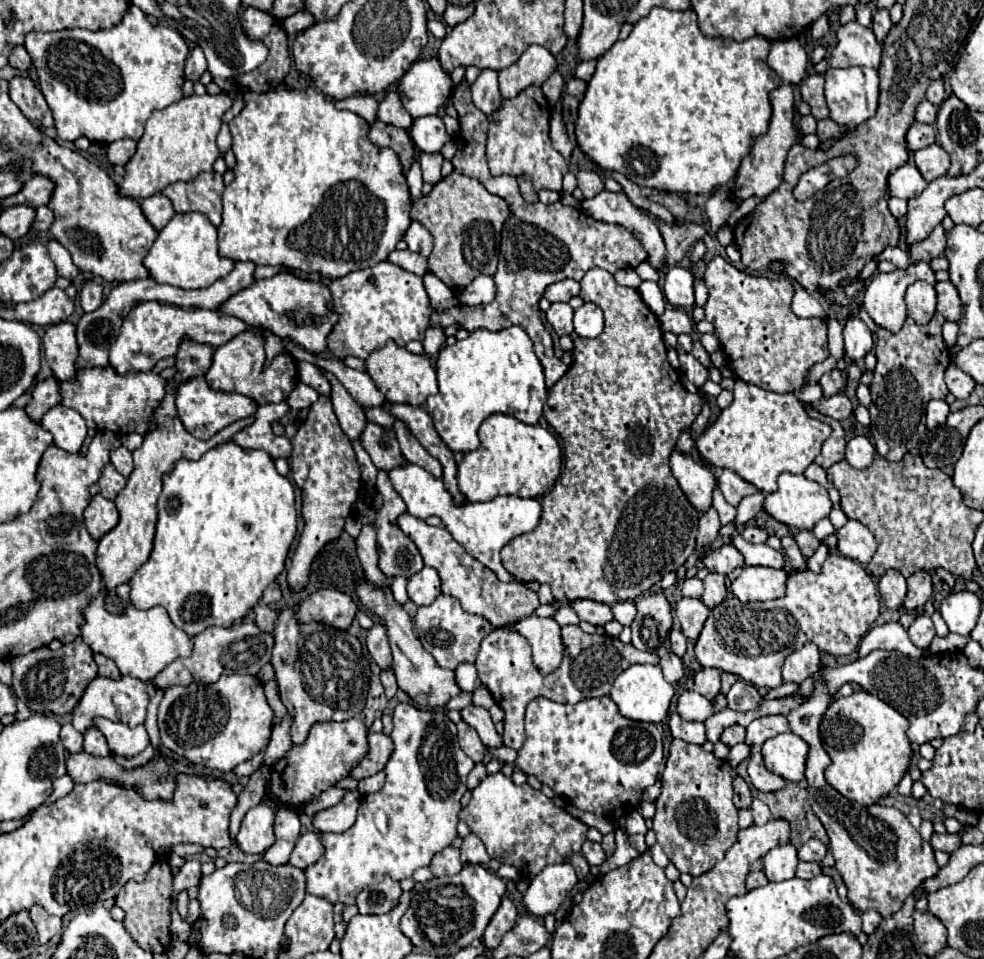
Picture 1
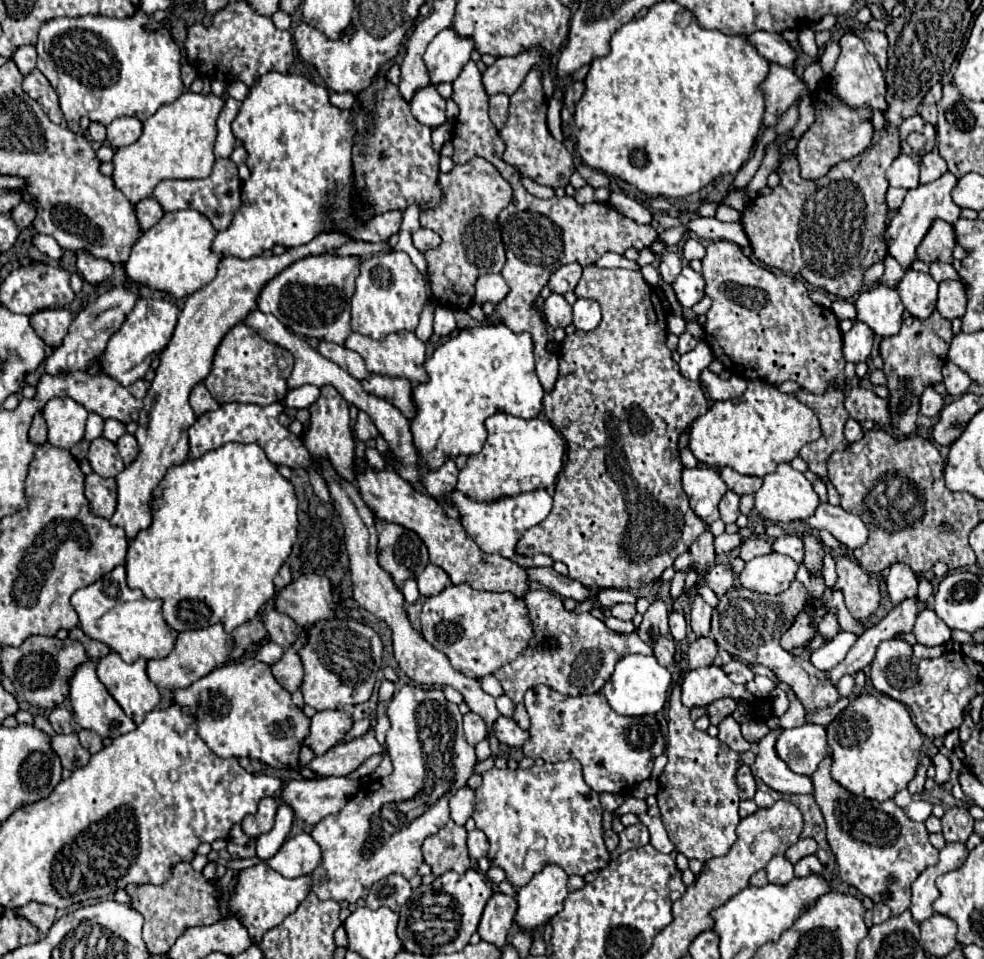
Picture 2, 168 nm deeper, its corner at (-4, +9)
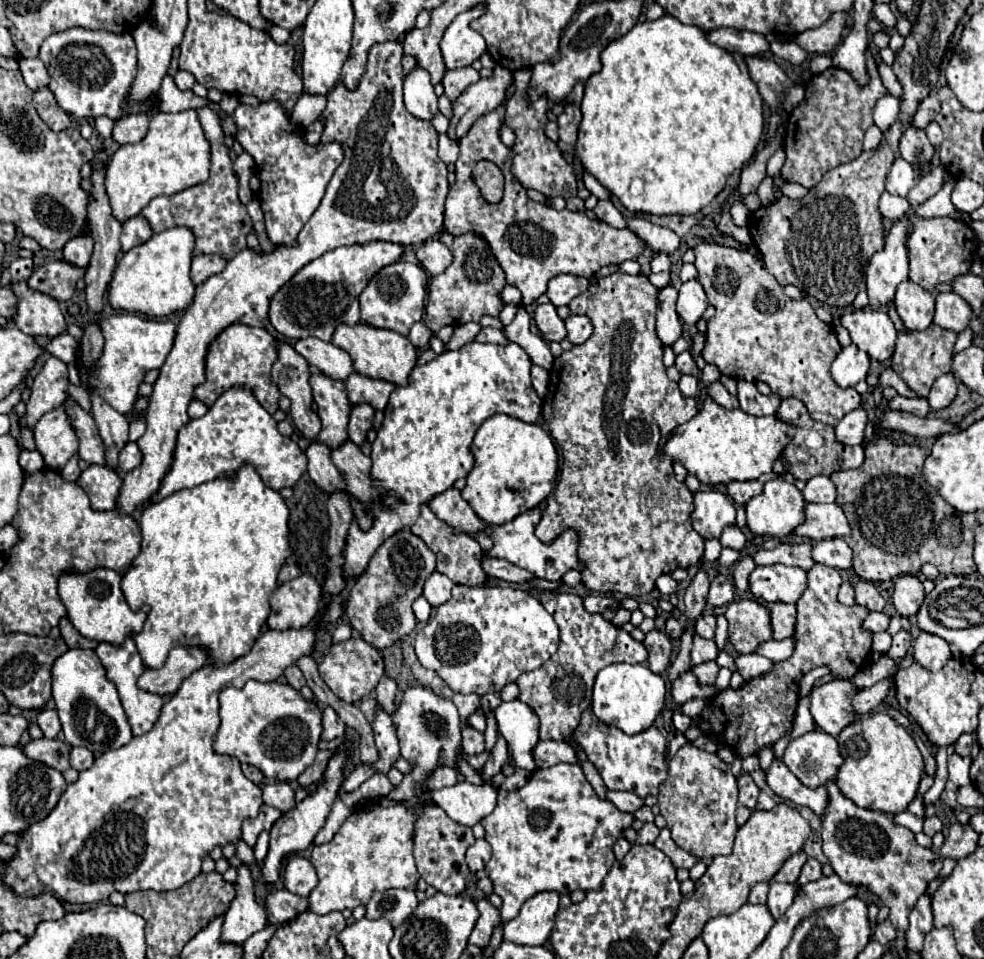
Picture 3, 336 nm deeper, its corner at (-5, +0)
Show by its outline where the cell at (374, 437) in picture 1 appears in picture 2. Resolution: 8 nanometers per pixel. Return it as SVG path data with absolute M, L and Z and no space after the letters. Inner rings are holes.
M358 412L356 424L354 424L354 432L356 432L358 440L362 440L362 442L366 442L368 438L376 438L378 436L376 426L374 426L374 422L370 420L370 416L366 412Z

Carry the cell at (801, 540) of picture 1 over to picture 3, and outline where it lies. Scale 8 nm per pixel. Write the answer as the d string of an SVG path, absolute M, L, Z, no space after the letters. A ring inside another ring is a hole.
M815 563L815 567L807 571L807 589L797 601L797 647L793 655L781 663L775 663L767 677L747 681L737 691L725 689L719 697L715 697L715 701L709 703L705 713L705 729L717 743L735 749L741 757L757 755L763 747L773 747L773 743L791 729L797 707L797 685L807 671L827 665L833 675L847 679L867 667L871 633L861 627L867 617L867 609L859 605L845 607L837 601L841 581L839 571L827 565Z

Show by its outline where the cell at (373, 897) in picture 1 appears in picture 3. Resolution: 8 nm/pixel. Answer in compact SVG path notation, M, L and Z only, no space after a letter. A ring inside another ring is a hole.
M387 889L377 891L367 903L367 919L385 917L393 927L399 927L417 905L415 891L409 889Z

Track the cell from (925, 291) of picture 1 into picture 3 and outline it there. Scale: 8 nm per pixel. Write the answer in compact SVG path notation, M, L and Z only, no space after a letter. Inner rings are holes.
M913 281L901 283L897 287L893 303L907 329L923 331L933 323L935 297L921 285L915 285Z

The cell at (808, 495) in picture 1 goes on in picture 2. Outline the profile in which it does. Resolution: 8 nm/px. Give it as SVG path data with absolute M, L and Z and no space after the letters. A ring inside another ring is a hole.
M780 464L774 474L764 476L762 488L754 494L754 510L772 522L792 522L792 520L806 520L818 508L820 498L812 490L810 480L804 478L802 472L794 470L790 464Z

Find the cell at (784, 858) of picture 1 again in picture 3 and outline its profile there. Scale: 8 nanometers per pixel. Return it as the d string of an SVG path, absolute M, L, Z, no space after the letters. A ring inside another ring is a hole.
M775 881L771 883L767 905L775 919L779 919L785 913L785 909L791 905L791 901L795 899L795 891L797 889L791 883L775 883Z

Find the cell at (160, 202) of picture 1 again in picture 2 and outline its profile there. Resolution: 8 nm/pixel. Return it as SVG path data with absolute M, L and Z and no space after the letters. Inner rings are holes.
M144 198L140 200L136 206L136 218L138 218L138 224L142 230L148 230L152 228L162 216L164 216L164 210L160 208L160 204L154 200L154 198Z

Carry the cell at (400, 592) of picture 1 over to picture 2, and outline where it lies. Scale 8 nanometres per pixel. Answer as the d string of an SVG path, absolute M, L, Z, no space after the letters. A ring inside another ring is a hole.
M410 578L410 580L404 584L402 594L404 594L404 598L406 598L408 604L414 604L414 602L420 598L420 592L418 592L418 586L416 586L416 580L414 580L414 578Z

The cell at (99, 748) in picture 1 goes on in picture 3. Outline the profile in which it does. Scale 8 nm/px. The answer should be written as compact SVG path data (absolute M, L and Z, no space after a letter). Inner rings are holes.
M73 747L71 749L71 767L77 771L85 771L93 765L95 757L93 751L89 751L87 747Z

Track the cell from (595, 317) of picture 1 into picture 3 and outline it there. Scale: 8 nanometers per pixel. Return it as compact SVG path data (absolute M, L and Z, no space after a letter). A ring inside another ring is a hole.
M571 315L569 319L565 319L565 327L567 327L567 339L573 345L585 343L593 333L593 323L587 315Z

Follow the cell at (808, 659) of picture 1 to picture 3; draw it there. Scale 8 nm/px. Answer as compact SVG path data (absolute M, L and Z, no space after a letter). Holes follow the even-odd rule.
M767 603L771 611L771 625L773 625L773 639L783 641L795 635L795 621L797 611L793 603Z

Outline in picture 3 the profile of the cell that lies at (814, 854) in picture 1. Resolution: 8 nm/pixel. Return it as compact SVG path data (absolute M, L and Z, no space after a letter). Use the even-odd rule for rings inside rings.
M803 851L791 855L791 857L783 863L783 867L779 869L779 873L777 873L771 881L787 881L787 883L795 883L797 877L799 877L799 873L801 873L801 867L805 865L805 861L807 861L807 855L805 855Z

